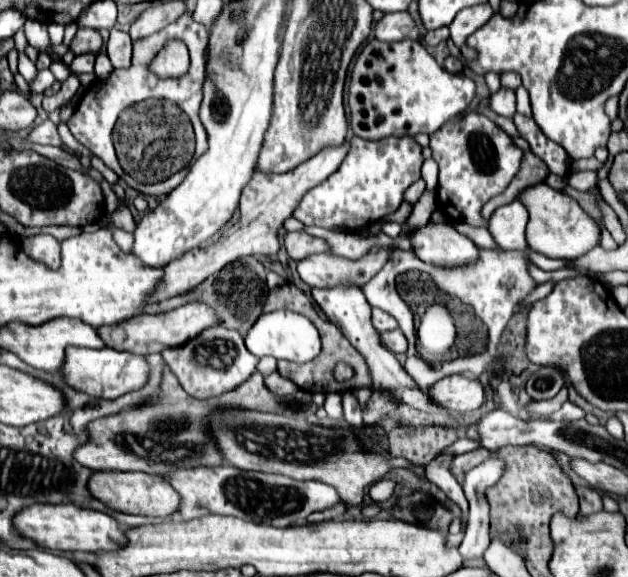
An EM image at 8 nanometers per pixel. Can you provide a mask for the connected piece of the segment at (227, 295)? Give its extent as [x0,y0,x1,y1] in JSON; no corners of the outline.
[141,256,267,336]

